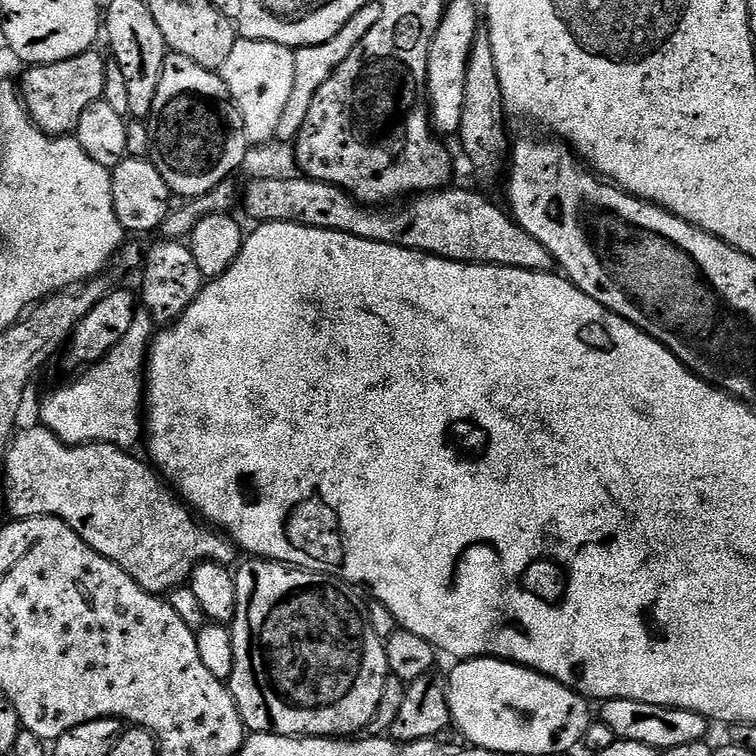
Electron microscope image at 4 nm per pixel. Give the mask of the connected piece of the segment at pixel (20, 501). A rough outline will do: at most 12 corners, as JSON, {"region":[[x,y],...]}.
{"region":[[17,431],[12,520],[53,516],[164,598],[235,565],[151,463]]}

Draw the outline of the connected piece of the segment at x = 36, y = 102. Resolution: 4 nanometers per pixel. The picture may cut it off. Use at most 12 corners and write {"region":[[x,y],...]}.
{"region":[[89,50],[27,69],[18,87],[47,136],[70,136],[104,95]]}

